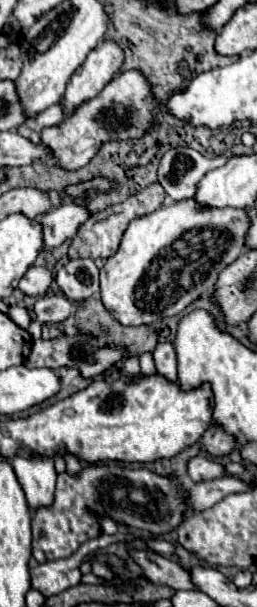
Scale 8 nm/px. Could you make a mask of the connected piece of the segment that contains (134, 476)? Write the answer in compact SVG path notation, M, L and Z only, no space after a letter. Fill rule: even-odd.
M116 462L106 464L86 464L78 474L62 472L58 474L54 502L50 506L40 506L32 516L32 556L38 562L50 562L58 558L72 556L80 544L90 538L100 536L100 518L112 518L116 524L128 526L132 530L146 530L154 536L176 532L180 522L188 512L188 492L178 484L174 476L160 476L148 468L126 468Z

